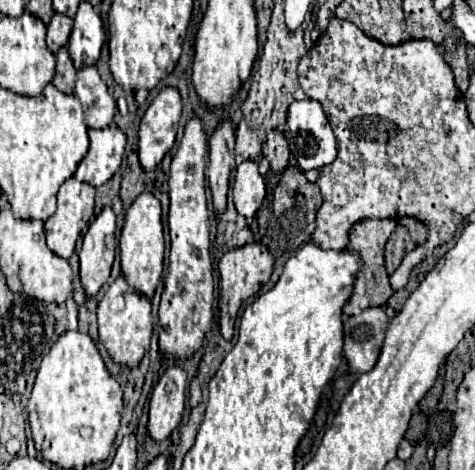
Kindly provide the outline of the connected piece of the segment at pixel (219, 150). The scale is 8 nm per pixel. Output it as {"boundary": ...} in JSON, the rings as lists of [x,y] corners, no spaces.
{"boundary":[[[223,122],[209,140],[209,166],[207,166],[211,200],[217,216],[223,214],[227,208],[229,174],[235,166],[233,146],[235,146],[235,130],[231,128],[229,122]]]}

